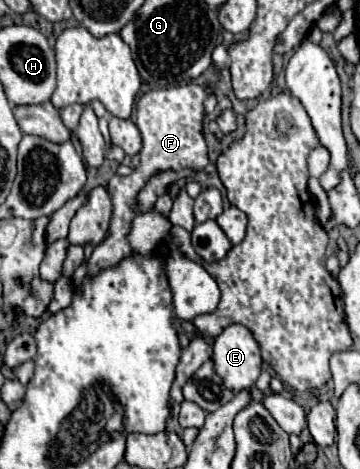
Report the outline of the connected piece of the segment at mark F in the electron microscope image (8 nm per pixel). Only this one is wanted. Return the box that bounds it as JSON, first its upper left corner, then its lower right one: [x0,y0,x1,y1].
[87,83,209,275]

